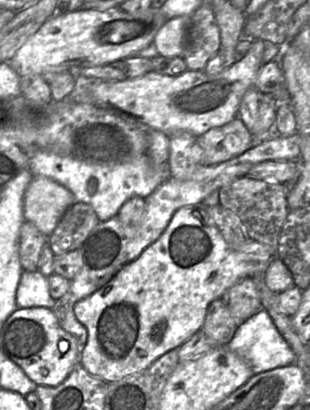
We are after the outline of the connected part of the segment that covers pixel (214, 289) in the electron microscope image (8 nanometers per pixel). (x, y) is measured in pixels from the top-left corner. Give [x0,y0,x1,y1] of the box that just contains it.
[75,205,276,383]

